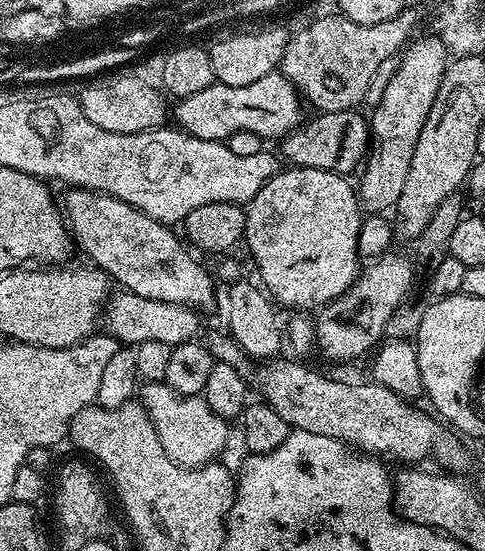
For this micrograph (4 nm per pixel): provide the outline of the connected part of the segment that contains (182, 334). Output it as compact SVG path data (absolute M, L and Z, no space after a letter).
M118 291L105 302L100 325L105 336L115 337L123 346L133 347L140 343L168 343L171 347L195 340L202 329L199 310L190 309L180 303L160 303L156 299L144 299L136 295Z

